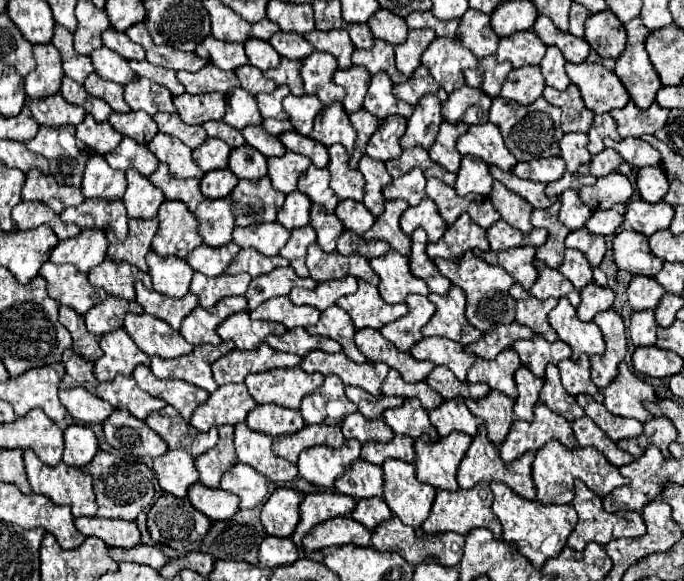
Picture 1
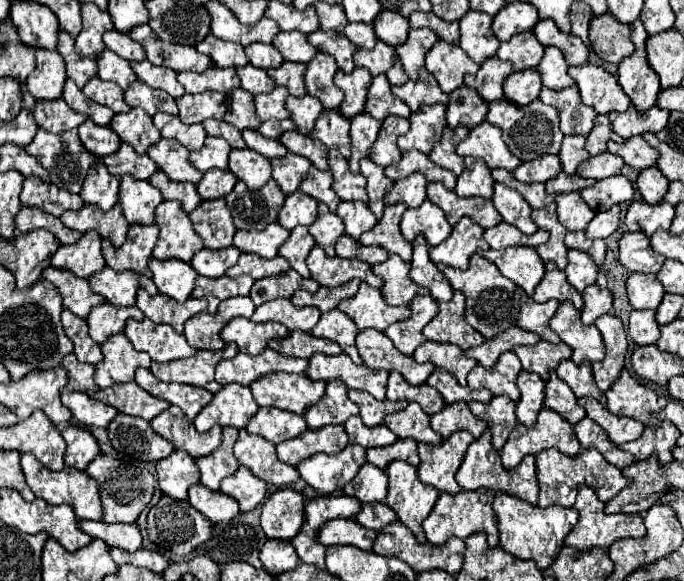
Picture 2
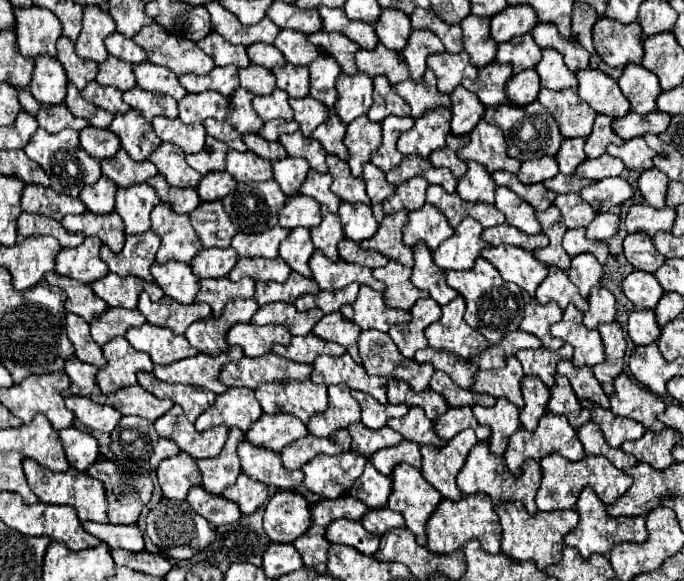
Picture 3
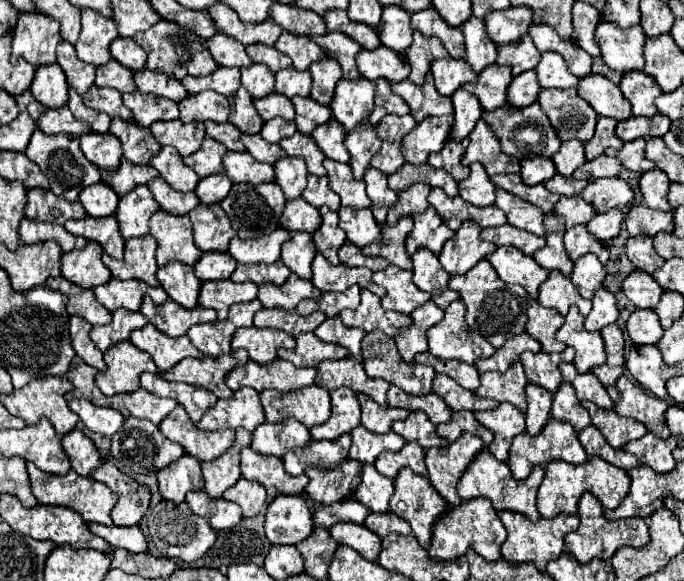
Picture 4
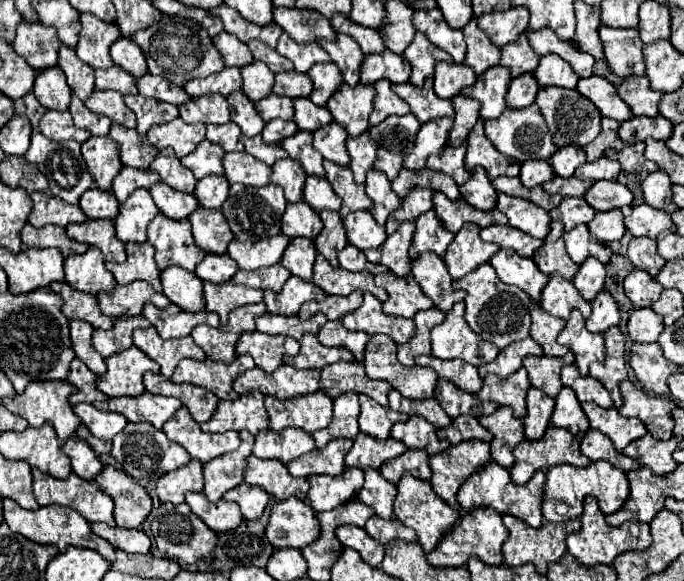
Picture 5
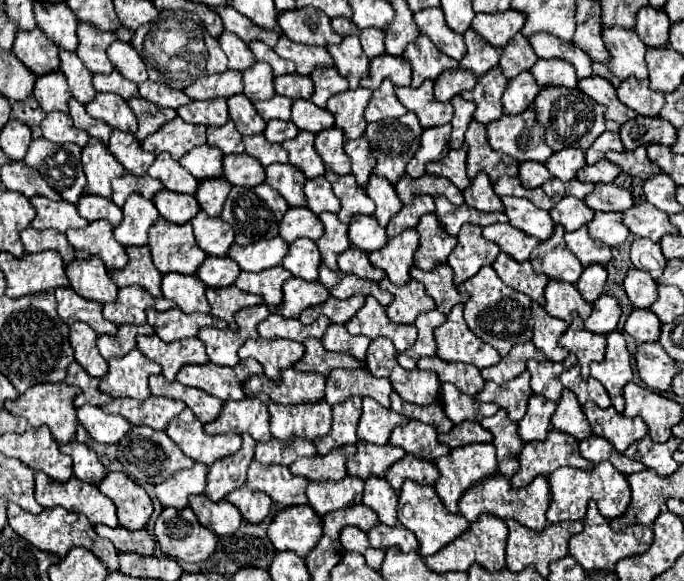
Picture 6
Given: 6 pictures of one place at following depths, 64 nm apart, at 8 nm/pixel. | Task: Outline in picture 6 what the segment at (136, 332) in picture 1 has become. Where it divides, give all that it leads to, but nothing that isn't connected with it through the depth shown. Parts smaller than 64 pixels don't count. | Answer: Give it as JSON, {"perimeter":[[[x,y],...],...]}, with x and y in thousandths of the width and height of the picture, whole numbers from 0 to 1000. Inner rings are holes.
{"perimeter":[[[205,578],[202,602],[237,630],[237,647],[254,654],[266,630],[272,627],[304,627],[304,609],[289,582],[275,582],[251,592],[240,592],[231,578]]]}

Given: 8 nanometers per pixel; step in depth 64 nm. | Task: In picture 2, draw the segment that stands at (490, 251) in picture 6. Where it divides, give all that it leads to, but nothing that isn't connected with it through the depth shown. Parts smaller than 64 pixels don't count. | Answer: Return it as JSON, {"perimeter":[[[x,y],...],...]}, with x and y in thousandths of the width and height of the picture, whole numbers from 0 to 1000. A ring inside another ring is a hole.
{"perimeter":[[[675,375],[664,392],[655,413],[629,427],[629,448],[635,454],[652,454],[661,461],[681,465],[687,454],[687,441],[703,430],[713,430],[716,423],[706,410],[708,392],[690,382],[687,375]]]}

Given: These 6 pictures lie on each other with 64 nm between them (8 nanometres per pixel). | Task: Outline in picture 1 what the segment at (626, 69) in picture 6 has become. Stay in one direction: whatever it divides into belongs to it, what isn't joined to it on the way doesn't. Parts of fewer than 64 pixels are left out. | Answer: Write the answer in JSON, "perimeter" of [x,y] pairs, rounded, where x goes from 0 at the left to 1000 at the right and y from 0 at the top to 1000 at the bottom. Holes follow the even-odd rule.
{"perimeter":[[[883,17],[877,24],[865,24],[857,34],[857,72],[880,96],[880,100],[904,100],[915,86],[915,52],[895,21]]]}

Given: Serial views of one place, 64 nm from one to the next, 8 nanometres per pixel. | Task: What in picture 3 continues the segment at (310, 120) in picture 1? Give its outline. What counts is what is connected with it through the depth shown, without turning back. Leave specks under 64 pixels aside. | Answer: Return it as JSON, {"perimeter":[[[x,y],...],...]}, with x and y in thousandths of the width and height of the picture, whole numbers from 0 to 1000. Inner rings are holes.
{"perimeter":[[[456,165],[424,169],[421,176],[424,176],[427,189],[430,189],[430,207],[439,213],[439,227],[444,234],[453,234],[453,227],[465,213],[480,207],[480,200],[482,200],[482,189],[474,179],[468,179],[465,172],[459,172]]]}

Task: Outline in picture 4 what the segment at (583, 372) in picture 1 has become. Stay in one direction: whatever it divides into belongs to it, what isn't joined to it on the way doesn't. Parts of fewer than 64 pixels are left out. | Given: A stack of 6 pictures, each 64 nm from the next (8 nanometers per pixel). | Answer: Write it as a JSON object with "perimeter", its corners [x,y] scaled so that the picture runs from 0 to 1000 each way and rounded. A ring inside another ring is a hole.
{"perimeter":[[[819,627],[819,640],[822,640],[822,654],[825,657],[833,657],[842,671],[842,682],[848,692],[854,688],[863,688],[868,695],[874,695],[877,702],[886,702],[886,706],[895,706],[898,702],[898,692],[895,685],[889,682],[886,668],[877,661],[877,654],[871,647],[865,647],[863,640],[860,644],[848,644],[839,627]]]}

